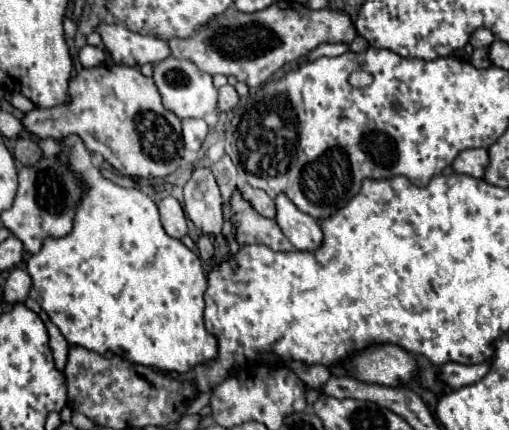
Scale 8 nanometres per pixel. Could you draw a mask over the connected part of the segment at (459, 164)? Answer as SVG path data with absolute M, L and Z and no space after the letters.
M466 149L454 159L452 167L456 173L464 173L464 175L482 179L488 163L490 163L490 159L488 159L486 149Z

